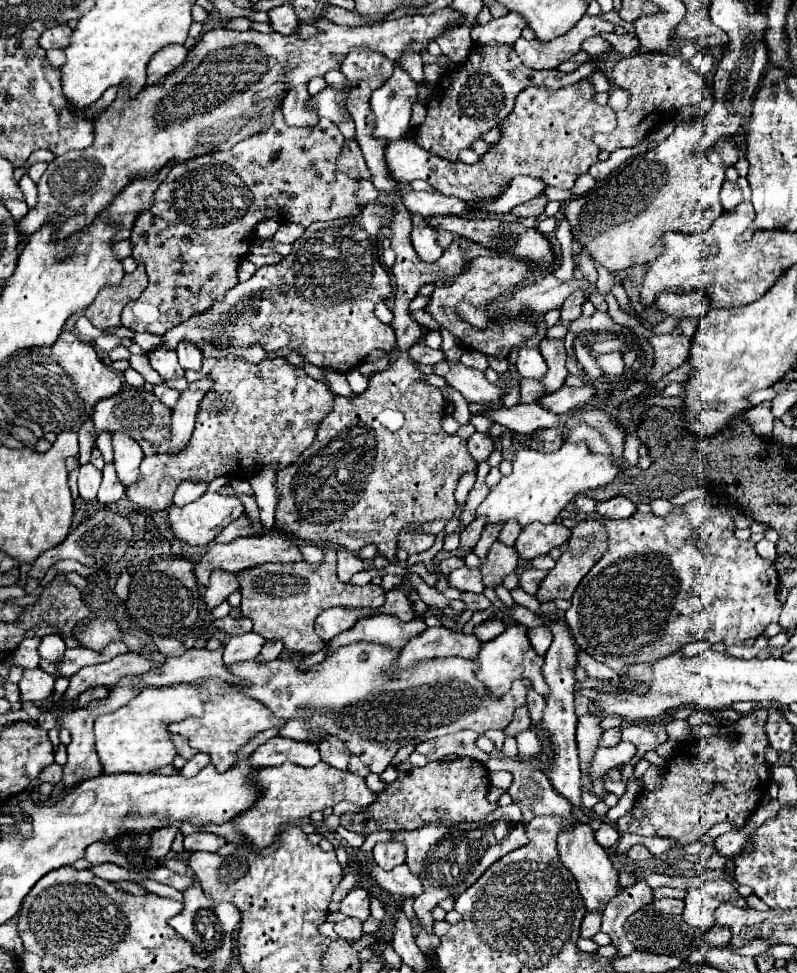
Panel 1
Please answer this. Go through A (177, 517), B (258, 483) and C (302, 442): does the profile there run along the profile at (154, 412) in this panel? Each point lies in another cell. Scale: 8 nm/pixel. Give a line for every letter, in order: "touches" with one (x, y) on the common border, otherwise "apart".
A: apart
B: apart
C: touches (158, 453)

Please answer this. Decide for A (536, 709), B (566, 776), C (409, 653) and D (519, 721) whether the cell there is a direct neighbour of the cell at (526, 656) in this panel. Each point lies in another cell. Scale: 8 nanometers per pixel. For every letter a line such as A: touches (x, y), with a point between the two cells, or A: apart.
A: touches (538, 693)
B: touches (545, 678)
C: touches (479, 650)
D: apart

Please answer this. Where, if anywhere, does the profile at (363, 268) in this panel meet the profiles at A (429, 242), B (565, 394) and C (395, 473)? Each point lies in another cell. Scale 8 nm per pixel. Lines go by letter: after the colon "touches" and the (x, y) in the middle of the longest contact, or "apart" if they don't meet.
A: apart
B: apart
C: touches (395, 338)

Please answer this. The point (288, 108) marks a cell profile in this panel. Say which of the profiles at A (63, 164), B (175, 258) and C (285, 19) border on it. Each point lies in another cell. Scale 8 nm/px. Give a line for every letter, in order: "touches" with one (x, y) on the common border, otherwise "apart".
A: touches (295, 86)
B: touches (295, 126)
C: apart

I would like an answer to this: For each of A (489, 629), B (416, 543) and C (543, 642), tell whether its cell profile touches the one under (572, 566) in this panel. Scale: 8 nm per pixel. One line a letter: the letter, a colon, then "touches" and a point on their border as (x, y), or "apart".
A: apart
B: apart
C: apart

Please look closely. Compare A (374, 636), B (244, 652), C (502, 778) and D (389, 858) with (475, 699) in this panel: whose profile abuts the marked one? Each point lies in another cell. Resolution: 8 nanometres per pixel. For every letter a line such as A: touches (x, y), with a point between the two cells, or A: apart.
A: touches (365, 641)
B: touches (242, 661)
C: apart
D: apart

